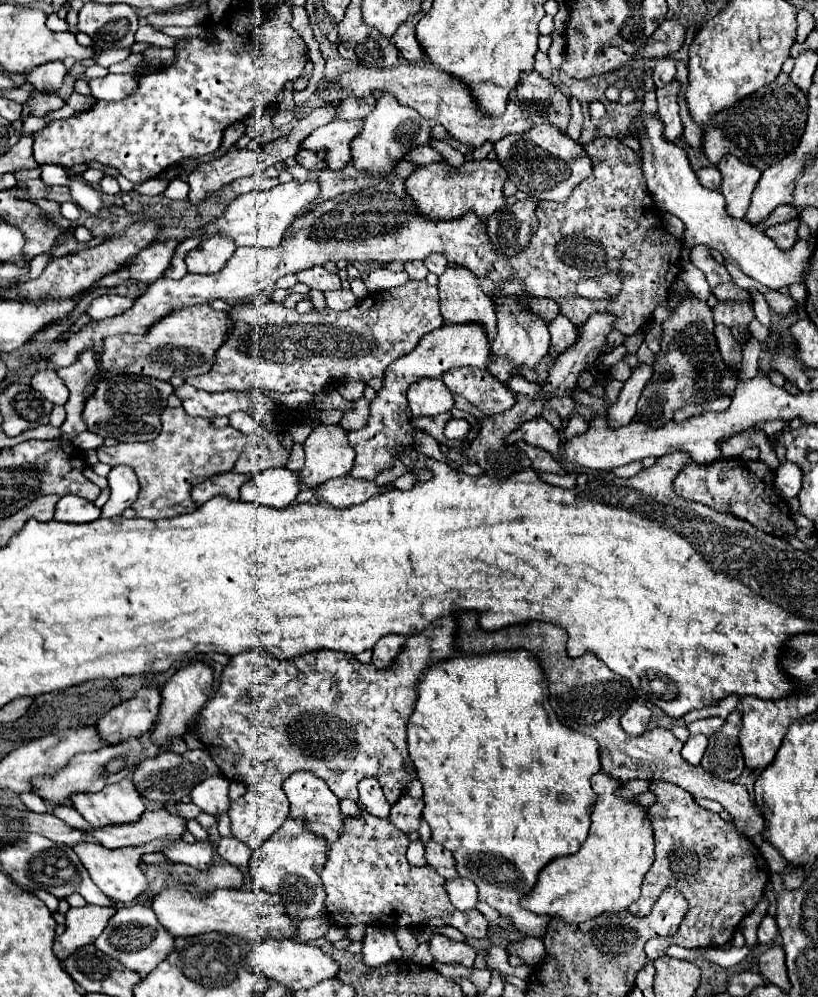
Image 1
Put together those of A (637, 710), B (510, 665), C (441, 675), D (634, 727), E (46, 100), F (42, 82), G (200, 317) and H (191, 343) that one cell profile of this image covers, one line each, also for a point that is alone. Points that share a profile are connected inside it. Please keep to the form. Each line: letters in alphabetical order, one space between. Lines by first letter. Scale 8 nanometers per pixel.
A D
B C
E
F
G H

